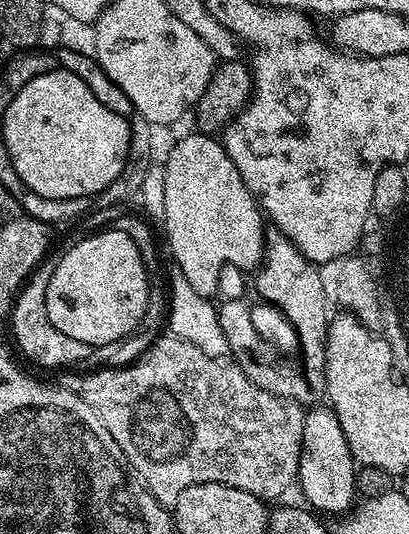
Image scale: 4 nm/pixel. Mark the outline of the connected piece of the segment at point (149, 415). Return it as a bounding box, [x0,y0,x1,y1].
[78,333,305,508]

